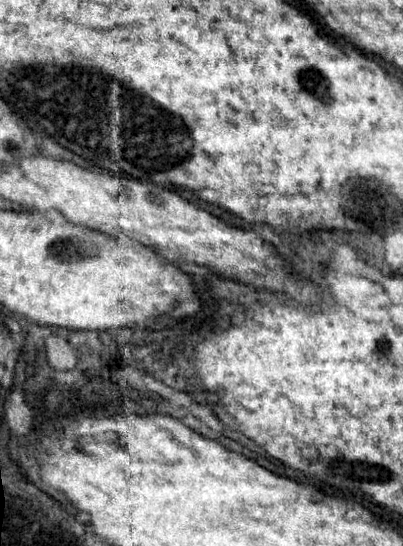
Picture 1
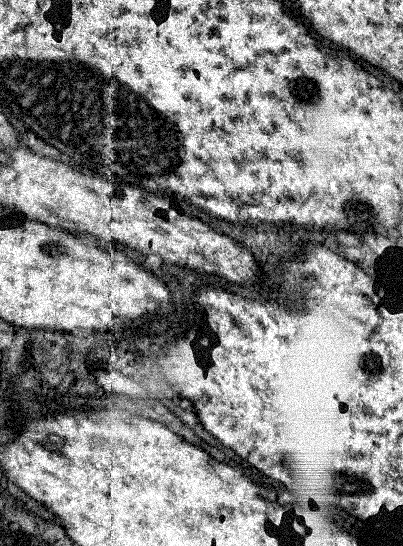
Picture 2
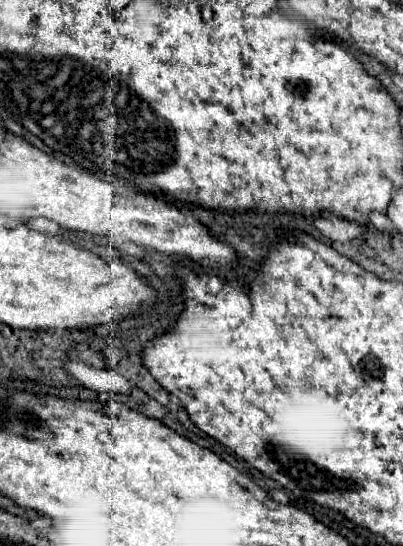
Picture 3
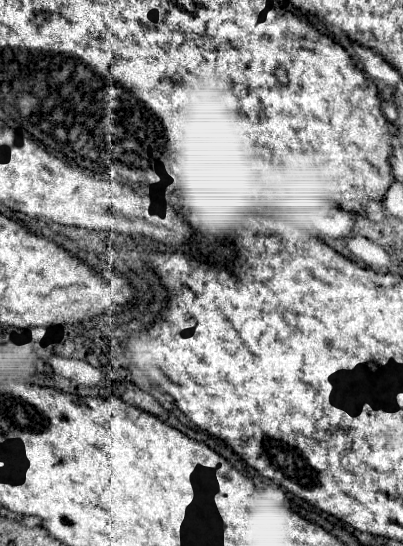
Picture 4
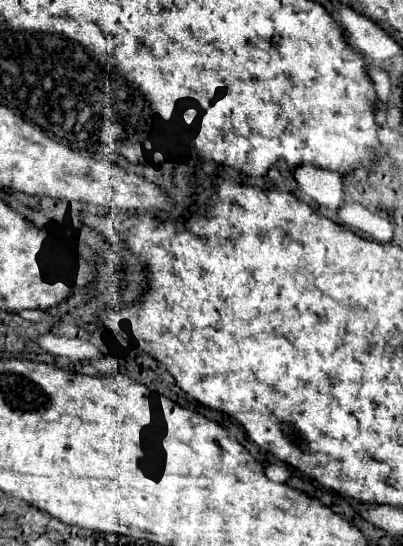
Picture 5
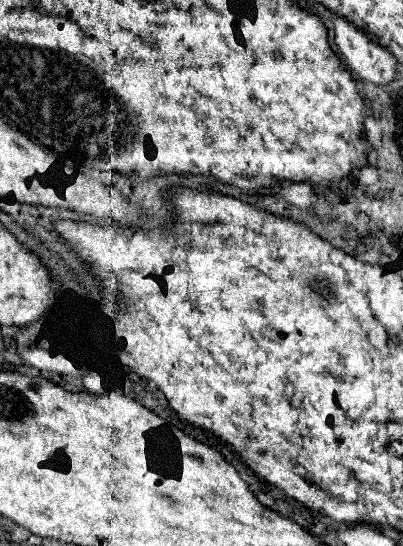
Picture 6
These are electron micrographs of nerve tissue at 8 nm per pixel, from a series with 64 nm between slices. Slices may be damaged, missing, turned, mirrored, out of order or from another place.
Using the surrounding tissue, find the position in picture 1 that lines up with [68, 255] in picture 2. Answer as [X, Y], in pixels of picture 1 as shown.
[78, 253]

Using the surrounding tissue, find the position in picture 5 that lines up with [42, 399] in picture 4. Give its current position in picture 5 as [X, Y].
[48, 382]

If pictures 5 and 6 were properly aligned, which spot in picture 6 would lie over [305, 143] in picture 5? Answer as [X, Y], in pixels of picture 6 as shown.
[306, 168]

